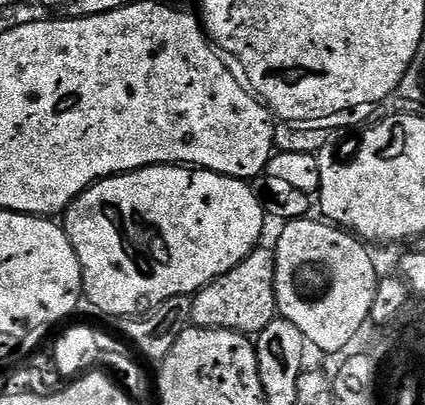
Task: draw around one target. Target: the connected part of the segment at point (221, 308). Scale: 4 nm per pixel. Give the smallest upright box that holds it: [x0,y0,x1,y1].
[191,248,277,336]

